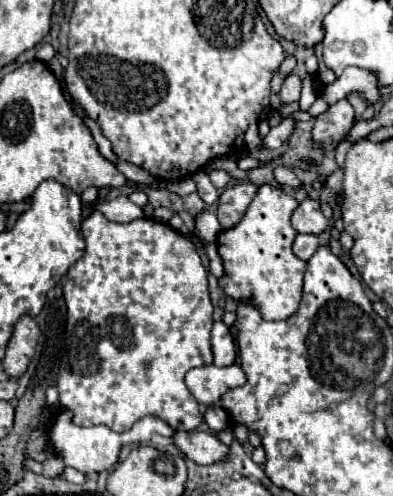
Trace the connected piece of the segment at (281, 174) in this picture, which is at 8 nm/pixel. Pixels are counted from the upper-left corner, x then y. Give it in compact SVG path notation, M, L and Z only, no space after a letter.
M277 165L277 167L273 169L273 175L275 175L277 183L279 183L279 185L283 185L283 187L293 187L293 189L299 189L299 187L303 185L303 183L297 179L297 175L295 175L291 169L283 167L283 165Z

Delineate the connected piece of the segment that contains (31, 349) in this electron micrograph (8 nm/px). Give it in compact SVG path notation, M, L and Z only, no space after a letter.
M23 315L15 325L15 331L7 343L7 351L3 357L3 371L11 379L19 379L27 371L29 361L35 353L37 337L39 337L37 323L33 321L33 317Z

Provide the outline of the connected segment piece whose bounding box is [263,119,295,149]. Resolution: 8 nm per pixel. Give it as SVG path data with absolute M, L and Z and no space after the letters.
M285 119L285 121L281 121L277 127L273 127L271 131L269 131L269 135L263 139L263 145L265 147L281 147L285 141L287 141L287 137L291 135L291 131L293 131L293 127L295 127L295 121L293 119Z

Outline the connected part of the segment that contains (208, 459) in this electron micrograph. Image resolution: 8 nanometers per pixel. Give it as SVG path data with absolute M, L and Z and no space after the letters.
M177 431L173 441L197 465L213 465L225 461L229 453L229 447L221 443L211 431Z

